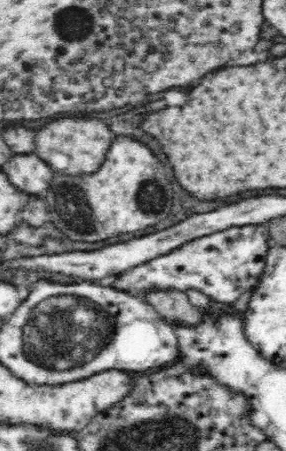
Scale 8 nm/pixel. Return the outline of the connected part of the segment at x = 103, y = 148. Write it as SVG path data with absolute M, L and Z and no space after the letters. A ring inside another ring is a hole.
M58 120L38 130L34 154L42 158L58 176L84 176L100 170L112 140L112 132L100 120Z

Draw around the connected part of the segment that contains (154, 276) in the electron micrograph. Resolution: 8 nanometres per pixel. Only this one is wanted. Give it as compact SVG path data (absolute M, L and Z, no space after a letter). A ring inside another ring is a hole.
M232 226L228 230L213 232L117 272L112 288L142 300L154 292L197 290L216 302L230 304L260 286L268 250L267 238L267 229L260 226Z

